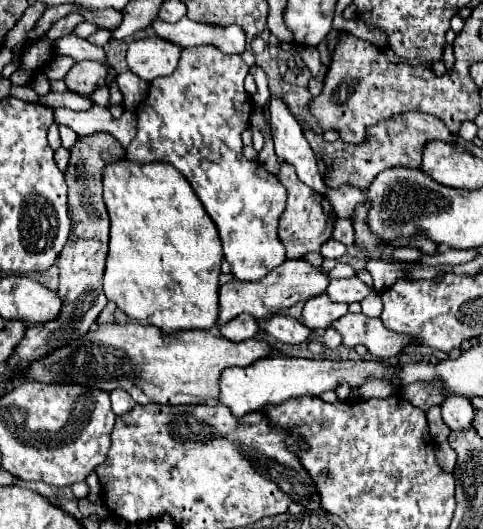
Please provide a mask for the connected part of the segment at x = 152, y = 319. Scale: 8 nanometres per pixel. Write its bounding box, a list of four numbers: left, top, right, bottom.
[104,157,222,335]

